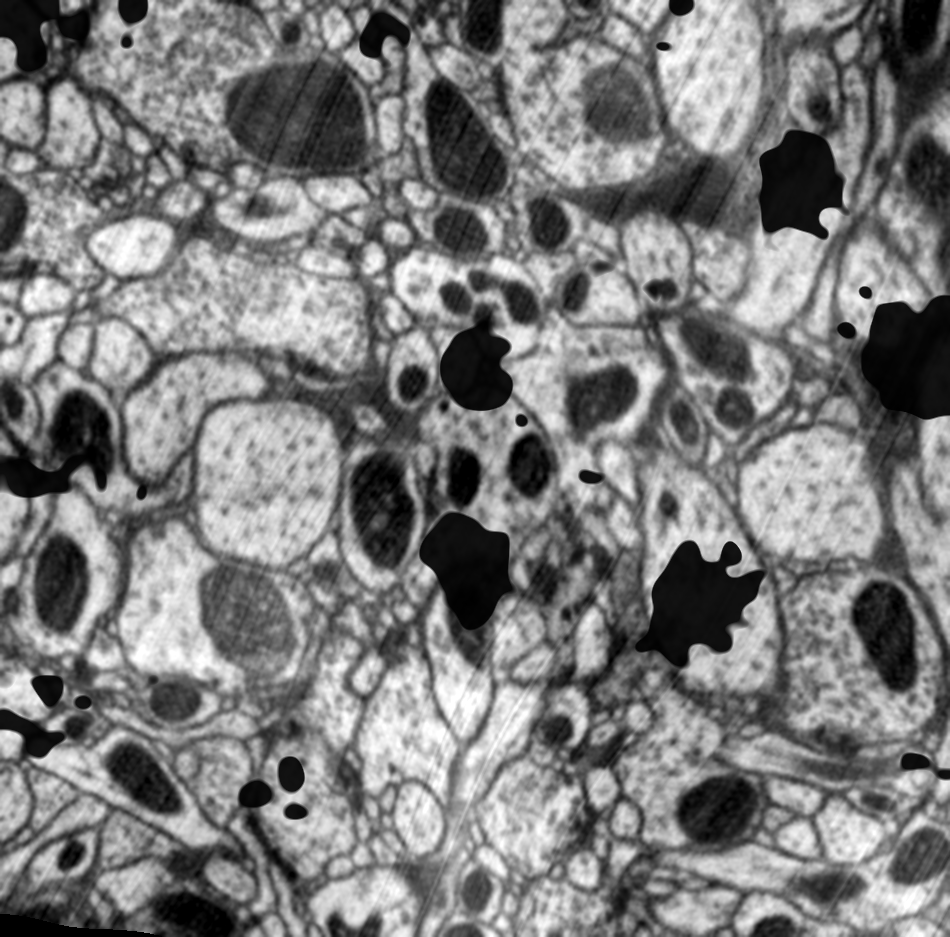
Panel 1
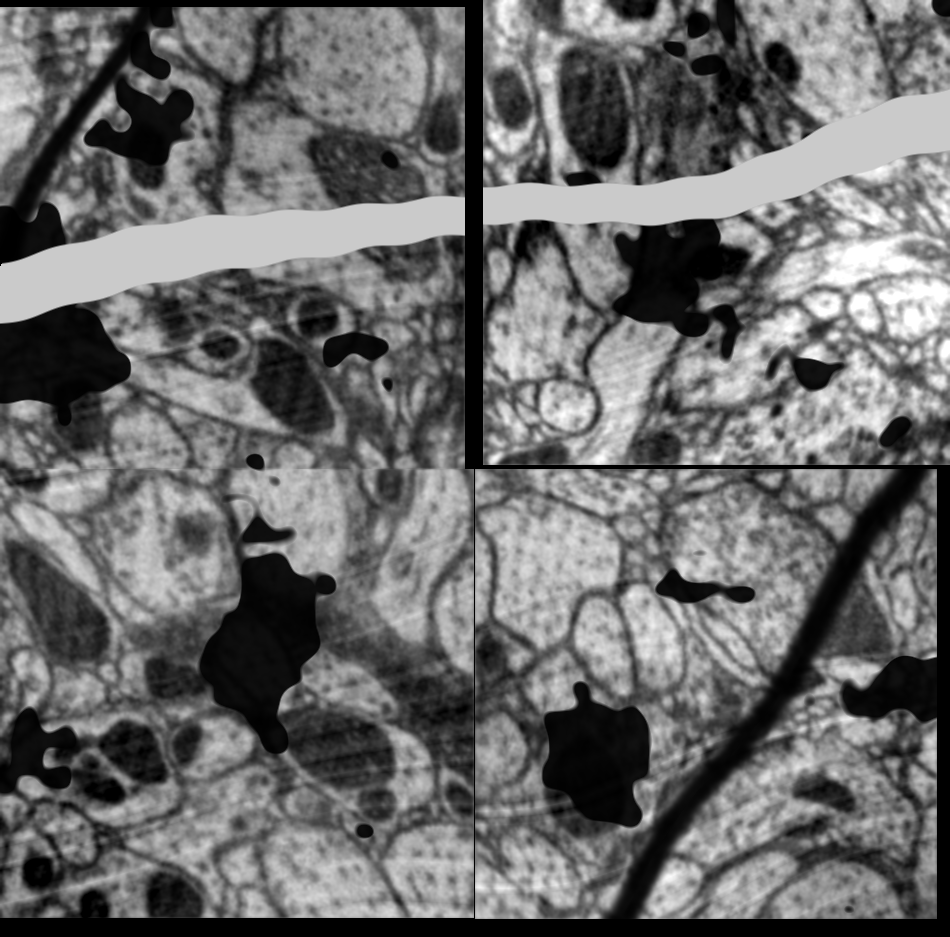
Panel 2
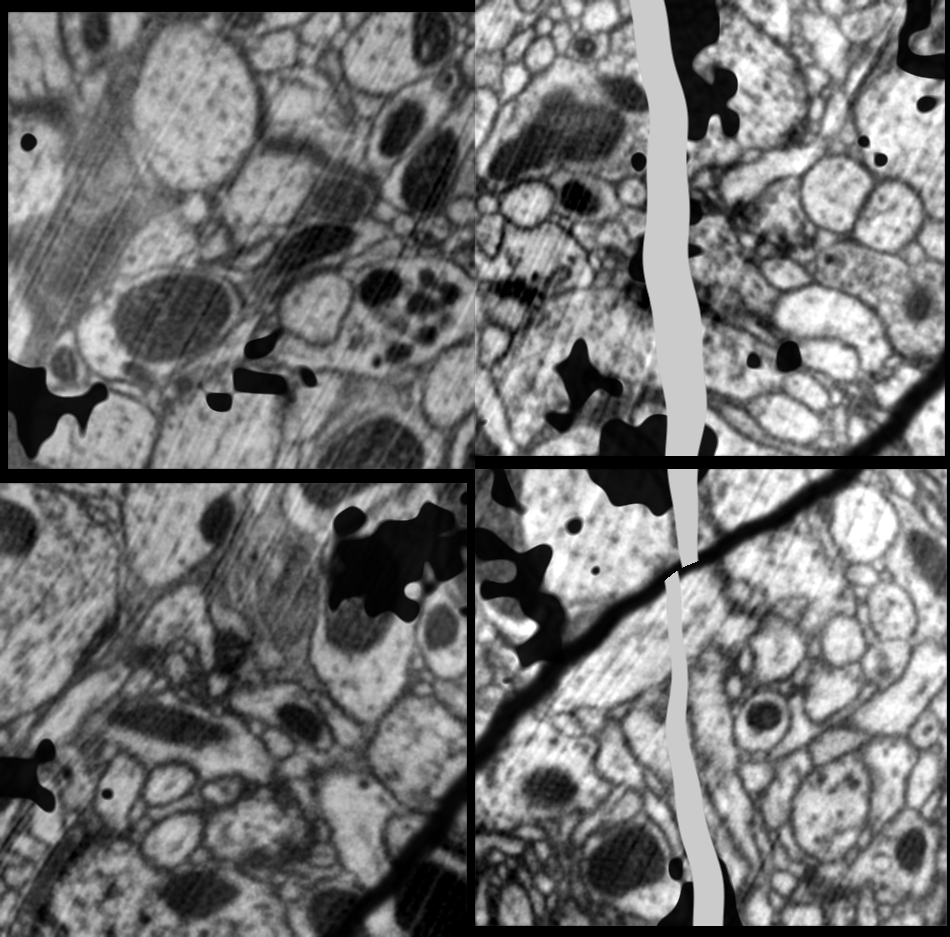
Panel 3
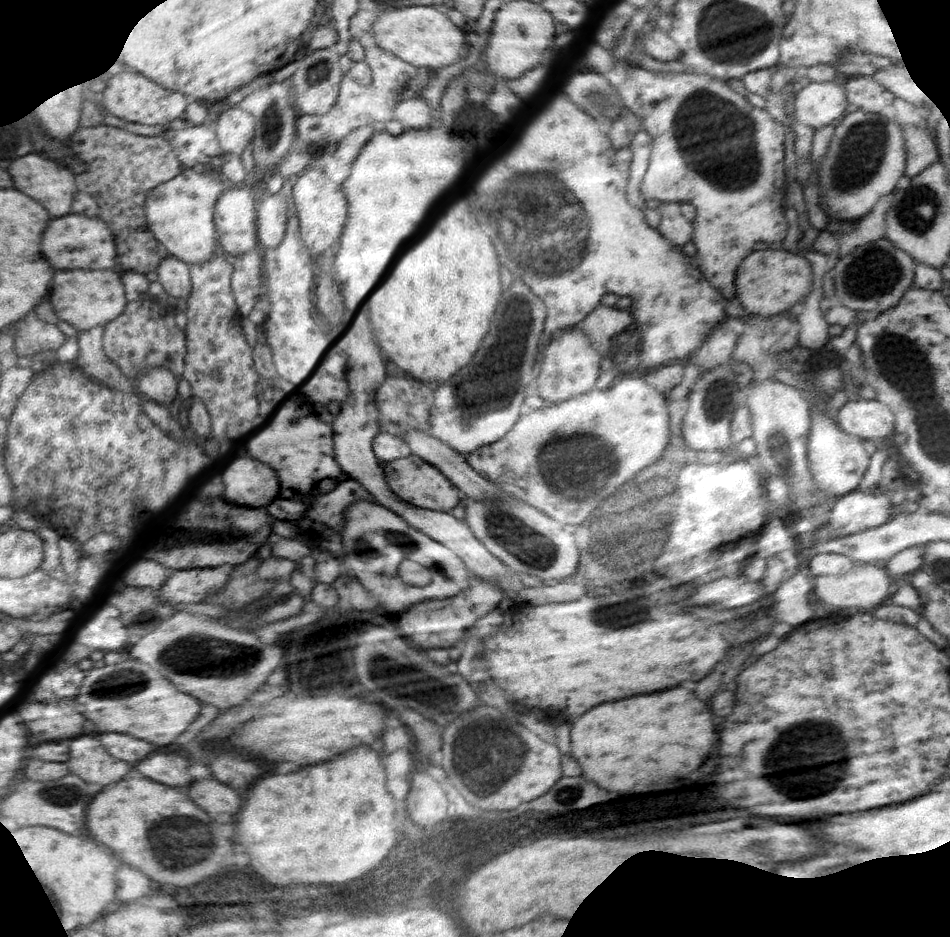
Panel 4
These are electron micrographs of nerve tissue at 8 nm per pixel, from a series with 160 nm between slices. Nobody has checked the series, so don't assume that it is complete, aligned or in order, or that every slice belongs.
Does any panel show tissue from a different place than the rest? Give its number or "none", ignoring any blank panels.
none

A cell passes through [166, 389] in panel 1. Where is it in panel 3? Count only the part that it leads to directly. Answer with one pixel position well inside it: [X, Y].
[759, 489]

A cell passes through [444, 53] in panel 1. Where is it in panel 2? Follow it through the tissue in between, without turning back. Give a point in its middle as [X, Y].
[40, 525]

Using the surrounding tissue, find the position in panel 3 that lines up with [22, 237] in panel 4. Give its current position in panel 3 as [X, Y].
[927, 189]

